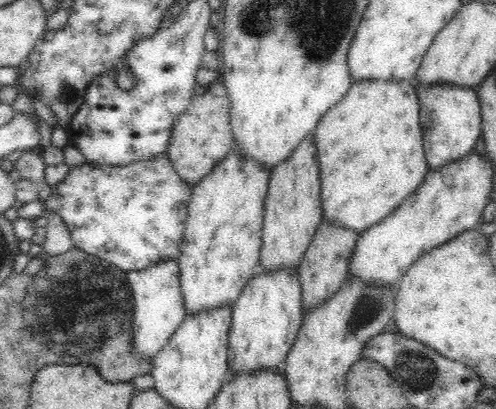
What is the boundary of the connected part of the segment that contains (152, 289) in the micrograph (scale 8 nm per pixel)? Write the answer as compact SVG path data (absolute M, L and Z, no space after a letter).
M178 259L160 261L141 271L127 271L125 278L133 295L133 327L131 327L133 354L153 361L185 319Z

